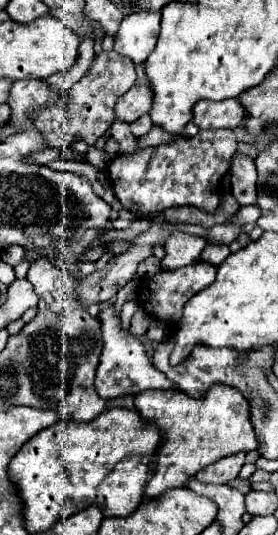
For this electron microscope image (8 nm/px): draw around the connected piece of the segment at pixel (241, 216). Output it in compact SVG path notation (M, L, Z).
M240 206L240 210L232 216L232 220L230 220L230 224L234 224L234 226L238 226L238 228L244 228L246 224L256 224L256 220L258 220L258 216L260 216L260 210L256 208L256 206Z

